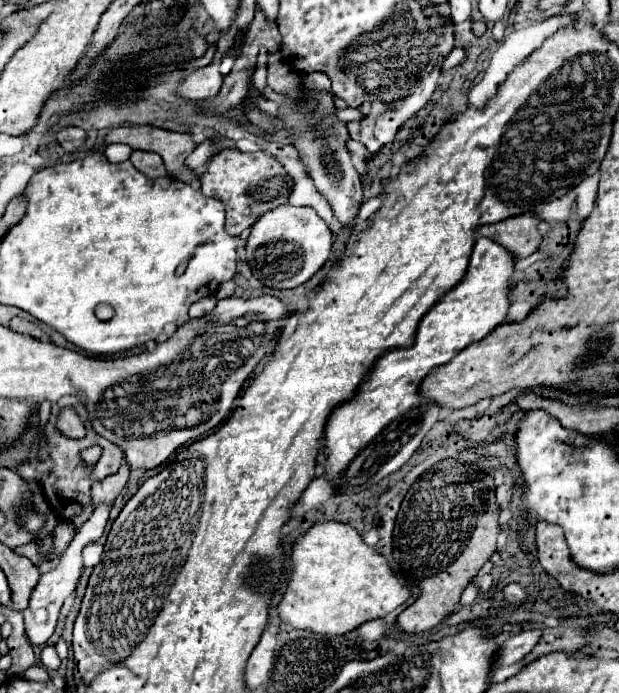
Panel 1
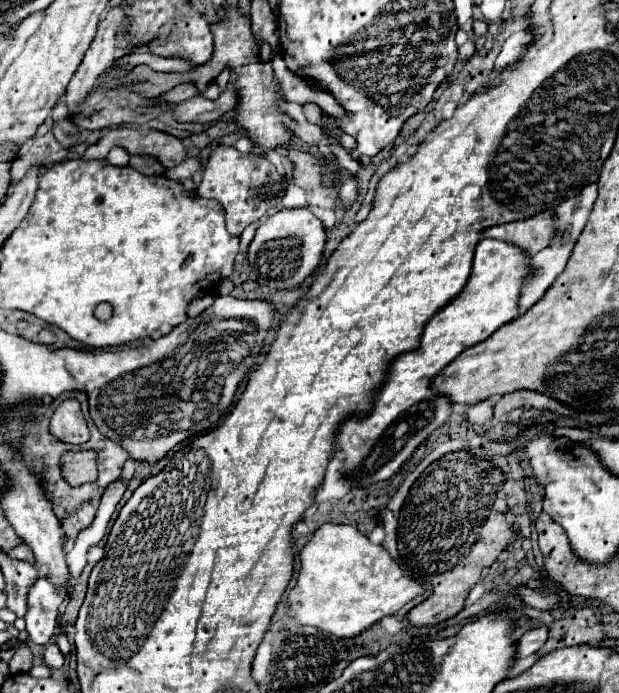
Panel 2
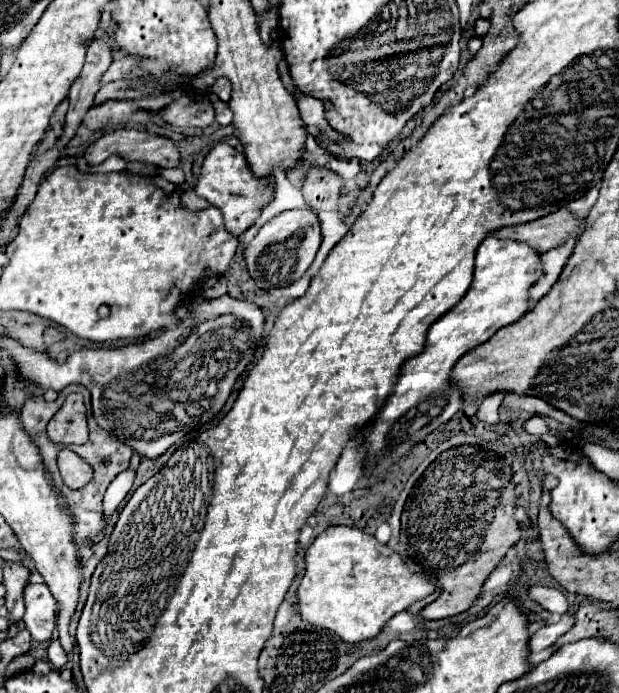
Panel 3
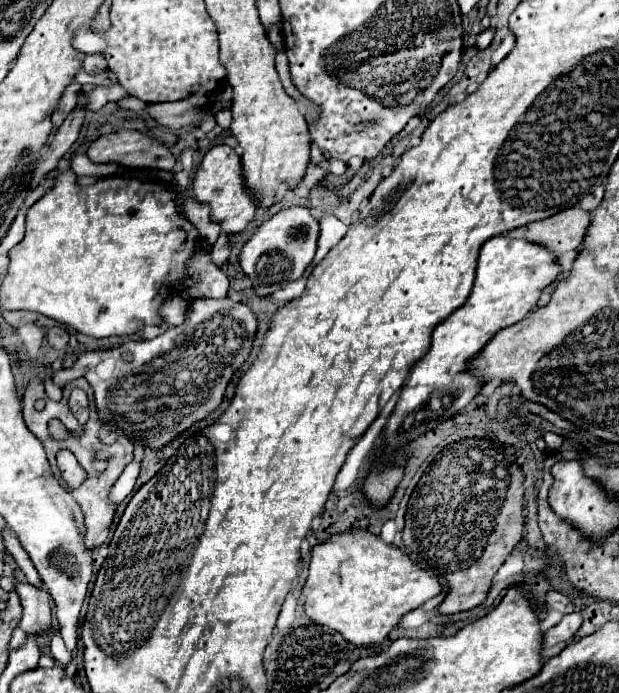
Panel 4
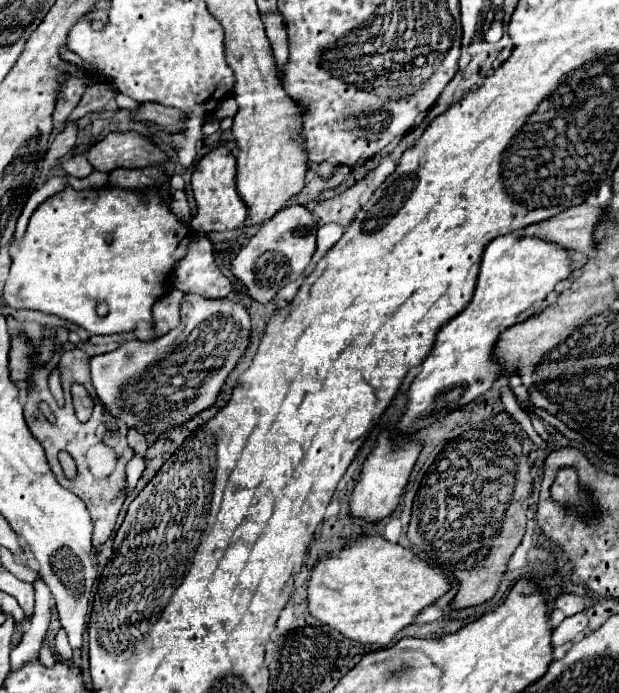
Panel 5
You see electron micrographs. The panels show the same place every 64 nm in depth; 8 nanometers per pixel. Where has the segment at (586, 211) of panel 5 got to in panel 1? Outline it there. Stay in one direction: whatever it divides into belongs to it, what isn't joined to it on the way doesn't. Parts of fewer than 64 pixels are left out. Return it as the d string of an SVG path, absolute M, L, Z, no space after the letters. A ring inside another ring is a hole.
M532 214L506 218L496 224L494 242L504 246L514 256L514 260L526 258L534 254L542 242L542 236L536 224L538 224L538 218L534 218Z

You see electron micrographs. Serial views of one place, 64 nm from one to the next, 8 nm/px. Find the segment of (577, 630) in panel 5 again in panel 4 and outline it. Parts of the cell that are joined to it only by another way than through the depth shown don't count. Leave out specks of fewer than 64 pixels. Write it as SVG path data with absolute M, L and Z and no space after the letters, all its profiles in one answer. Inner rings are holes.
M572 612L566 614L560 624L544 632L542 638L542 656L544 660L558 655L570 642L574 632L580 628L580 614Z

